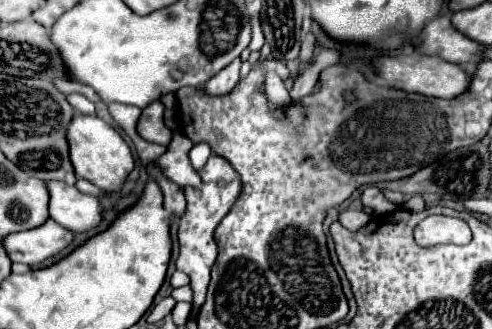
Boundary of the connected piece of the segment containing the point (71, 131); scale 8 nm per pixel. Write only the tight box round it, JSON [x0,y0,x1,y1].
[66,114,134,190]

